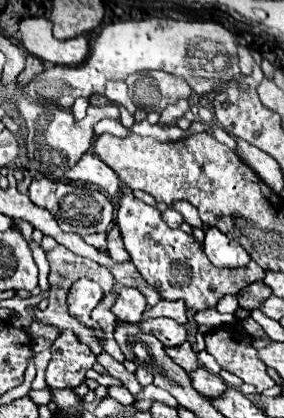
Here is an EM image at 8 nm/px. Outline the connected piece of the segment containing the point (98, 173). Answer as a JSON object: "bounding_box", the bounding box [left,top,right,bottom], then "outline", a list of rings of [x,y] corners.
{"bounding_box":[66,153,120,195],"outline":[[[94,153],[82,155],[80,161],[66,171],[66,179],[98,185],[108,195],[116,195],[120,189],[120,181],[118,181],[116,173],[104,161],[100,161]]]}

